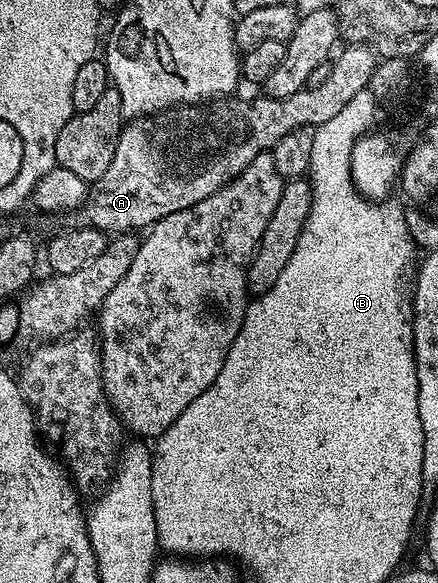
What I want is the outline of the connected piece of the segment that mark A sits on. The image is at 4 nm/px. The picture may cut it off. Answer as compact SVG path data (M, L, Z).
M348 45L345 50L340 58L336 57L332 61L332 73L326 83L305 87L286 98L260 95L256 102L213 99L199 107L173 107L163 114L162 119L149 120L145 129L140 123L129 124L120 134L114 159L106 175L95 182L94 192L75 210L75 224L100 229L106 235L132 233L136 229L147 230L166 215L194 207L194 203L202 203L202 199L214 195L222 186L229 185L239 173L250 167L250 163L254 163L254 159L258 159L258 155L276 146L282 135L290 135L290 131L303 125L315 127L328 122L333 115L338 115L338 111L342 111L342 107L346 107L346 103L350 103L350 99L354 99L354 95L358 95L358 91L371 86L372 72L378 64L376 54L364 45Z

